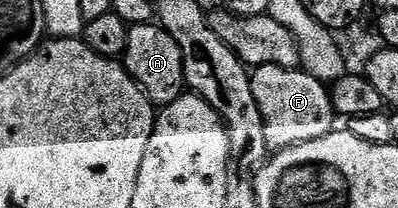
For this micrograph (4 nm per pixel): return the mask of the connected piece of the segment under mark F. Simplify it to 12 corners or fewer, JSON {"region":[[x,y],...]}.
{"region":[[260,65],[252,95],[267,150],[320,139],[336,114],[323,82]]}

